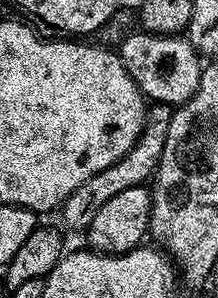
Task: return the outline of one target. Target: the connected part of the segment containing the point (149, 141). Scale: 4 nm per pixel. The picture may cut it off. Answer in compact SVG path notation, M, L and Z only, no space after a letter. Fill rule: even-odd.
M152 103L145 110L144 128L130 153L126 153L126 157L119 159L112 167L102 169L102 173L90 177L90 181L82 181L82 185L78 185L78 189L74 189L70 197L66 197L66 201L59 208L58 216L60 215L61 221L70 230L87 232L90 221L94 221L98 209L102 209L102 205L106 205L110 197L123 193L126 189L145 186L155 176L156 166L160 164L162 157L162 149L166 149L166 133L170 130L172 112L173 108L167 103Z

